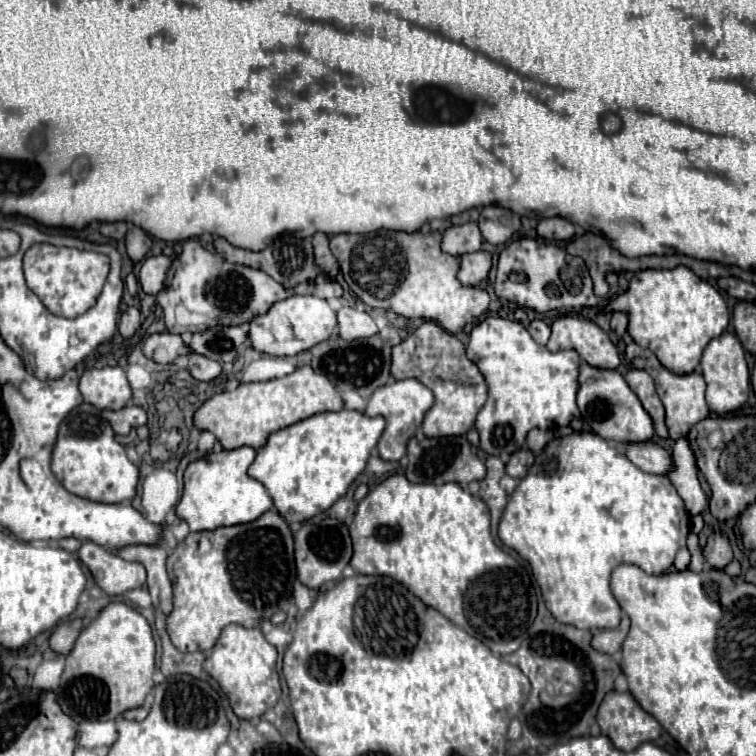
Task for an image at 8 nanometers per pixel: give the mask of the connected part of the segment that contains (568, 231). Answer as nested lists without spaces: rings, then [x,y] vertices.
[[[542,218],[538,222],[538,236],[552,242],[568,242],[574,236],[574,226],[564,218]]]

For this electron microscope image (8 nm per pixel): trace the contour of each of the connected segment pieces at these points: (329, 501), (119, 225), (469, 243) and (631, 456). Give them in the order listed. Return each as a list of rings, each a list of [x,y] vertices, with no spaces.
[[[354,410],[314,414],[272,432],[266,444],[258,448],[248,474],[264,484],[274,508],[286,522],[310,520],[312,516],[326,512],[346,494],[348,486],[364,470],[370,450],[376,446],[384,426],[386,422],[382,416],[368,418]]]
[[[102,222],[100,224],[100,234],[114,238],[114,240],[122,240],[126,234],[126,224],[124,222]]]
[[[476,222],[462,226],[450,226],[442,236],[442,252],[452,256],[462,256],[466,252],[476,252],[482,246],[482,234]]]
[[[630,442],[622,444],[622,450],[628,460],[650,474],[666,474],[672,464],[670,454],[654,442]]]

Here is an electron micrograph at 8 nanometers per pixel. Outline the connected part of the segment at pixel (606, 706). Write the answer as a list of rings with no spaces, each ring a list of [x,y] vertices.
[[[608,692],[598,710],[602,734],[612,740],[618,750],[634,750],[642,742],[652,742],[660,736],[662,726],[654,716],[644,712],[630,692]]]

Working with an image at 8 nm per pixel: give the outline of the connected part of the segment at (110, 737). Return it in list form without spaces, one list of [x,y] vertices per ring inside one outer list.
[[[86,722],[80,734],[80,746],[84,748],[98,748],[98,746],[112,746],[116,740],[116,726],[114,722]]]

